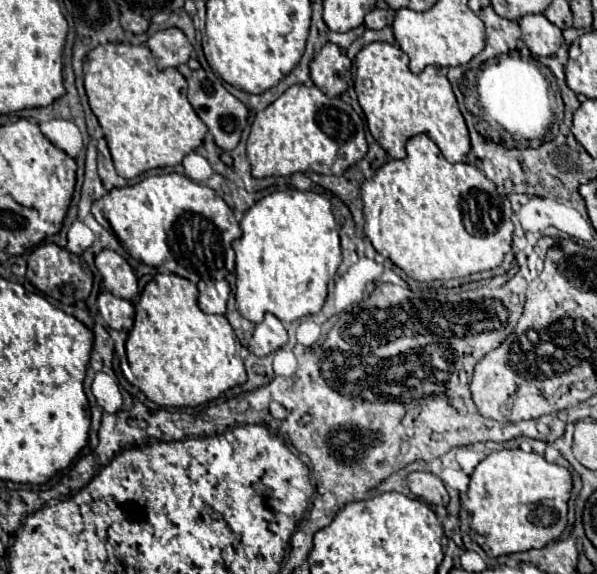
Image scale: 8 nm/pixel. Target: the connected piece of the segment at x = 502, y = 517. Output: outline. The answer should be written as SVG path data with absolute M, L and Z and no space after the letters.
M500 450L488 454L470 476L470 538L482 546L490 558L498 558L512 552L544 548L548 542L558 540L568 524L568 500L572 492L572 476L566 468L546 462L536 452Z

